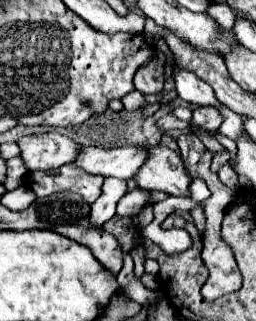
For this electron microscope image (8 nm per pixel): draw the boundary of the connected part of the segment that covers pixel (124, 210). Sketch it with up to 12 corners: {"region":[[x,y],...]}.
{"region":[[141,189],[129,191],[117,205],[117,215],[135,217],[149,201]]}

